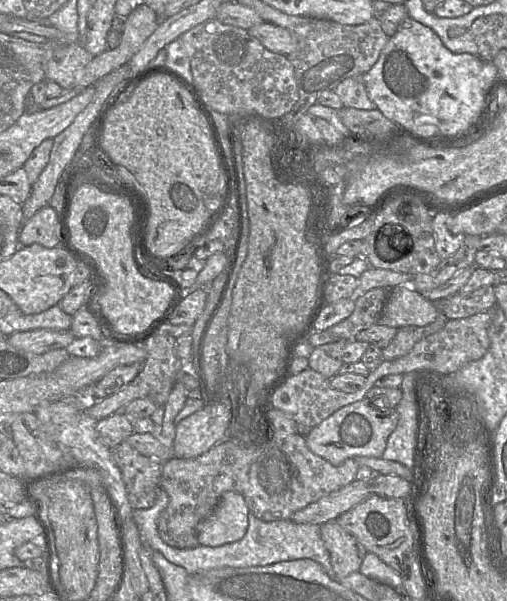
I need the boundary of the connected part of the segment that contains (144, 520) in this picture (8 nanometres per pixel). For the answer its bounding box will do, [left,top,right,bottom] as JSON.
[133,486,337,581]

